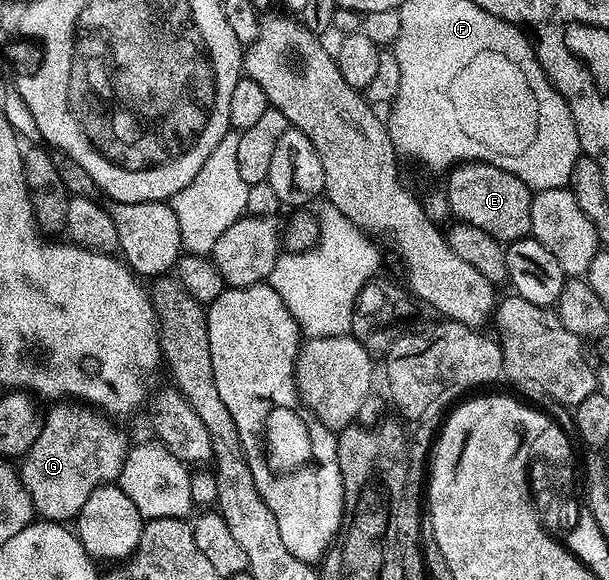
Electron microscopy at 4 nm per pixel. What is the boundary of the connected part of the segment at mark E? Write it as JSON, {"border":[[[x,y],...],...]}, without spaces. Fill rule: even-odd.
{"border":[[[463,163],[455,166],[447,175],[450,176],[446,179],[444,194],[450,214],[457,222],[484,229],[484,233],[496,237],[503,245],[530,235],[534,195],[530,187],[520,181],[520,177],[487,163]]]}

